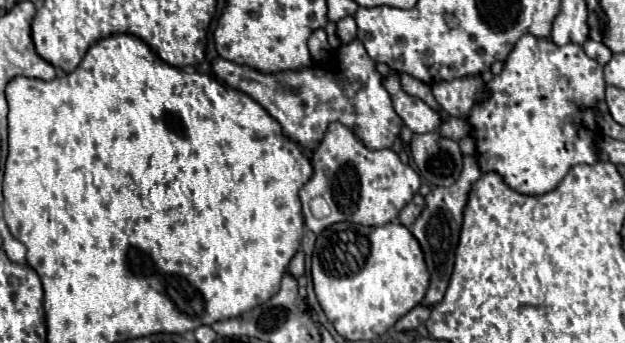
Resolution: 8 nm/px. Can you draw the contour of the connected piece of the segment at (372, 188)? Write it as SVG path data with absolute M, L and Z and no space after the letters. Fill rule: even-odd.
M341 123L329 125L323 141L313 151L311 163L315 173L299 191L299 199L303 205L305 225L313 233L321 233L325 227L339 221L351 221L371 227L385 225L399 215L405 203L409 203L409 199L413 199L413 195L421 187L421 179L415 169L403 163L393 149L369 149L357 139L357 135L349 127ZM313 197L323 197L329 203L329 217L313 217L309 209L309 201Z

